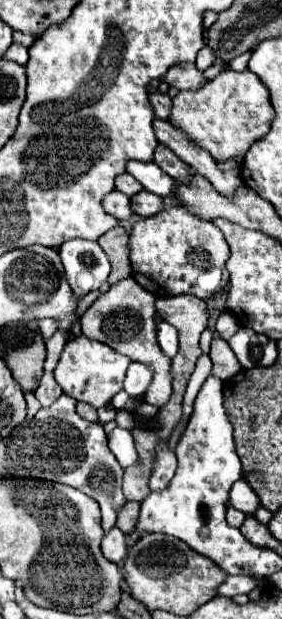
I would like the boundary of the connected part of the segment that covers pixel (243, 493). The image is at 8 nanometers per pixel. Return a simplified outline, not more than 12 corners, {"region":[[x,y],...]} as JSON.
{"region":[[245,480],[231,488],[229,504],[253,514],[261,502]]}

